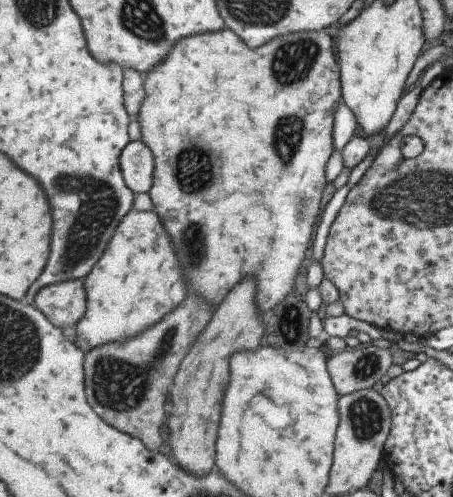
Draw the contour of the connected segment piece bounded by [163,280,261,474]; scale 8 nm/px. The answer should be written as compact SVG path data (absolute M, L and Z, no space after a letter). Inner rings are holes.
M245 280L245 282L237 284L225 296L221 306L213 312L209 324L199 334L199 338L193 344L193 348L189 350L189 354L183 358L183 362L173 378L173 386L171 386L171 394L169 394L171 400L167 402L166 424L169 428L169 437L163 447L169 448L171 452L168 458L188 473L205 474L211 470L213 456L215 456L213 442L215 442L215 434L217 434L217 420L219 420L219 412L221 412L223 392L225 392L227 378L229 378L229 372L227 372L229 356L235 352L241 352L241 350L255 350L259 346L257 344L259 338L261 338L261 320L253 306L253 280Z

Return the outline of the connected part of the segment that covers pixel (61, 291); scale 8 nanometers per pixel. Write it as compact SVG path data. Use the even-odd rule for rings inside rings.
M83 280L65 281L40 288L33 299L35 308L58 329L73 328L85 310Z

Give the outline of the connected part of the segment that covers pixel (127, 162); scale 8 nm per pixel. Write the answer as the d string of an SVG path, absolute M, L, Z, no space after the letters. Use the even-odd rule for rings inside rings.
M129 141L121 150L118 163L123 182L133 194L149 190L154 162L151 151L143 142Z

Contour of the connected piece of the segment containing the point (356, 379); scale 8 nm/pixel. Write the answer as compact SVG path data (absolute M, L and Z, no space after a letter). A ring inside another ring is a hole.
M369 344L363 348L344 348L326 360L326 369L337 395L371 389L392 364L388 348Z

